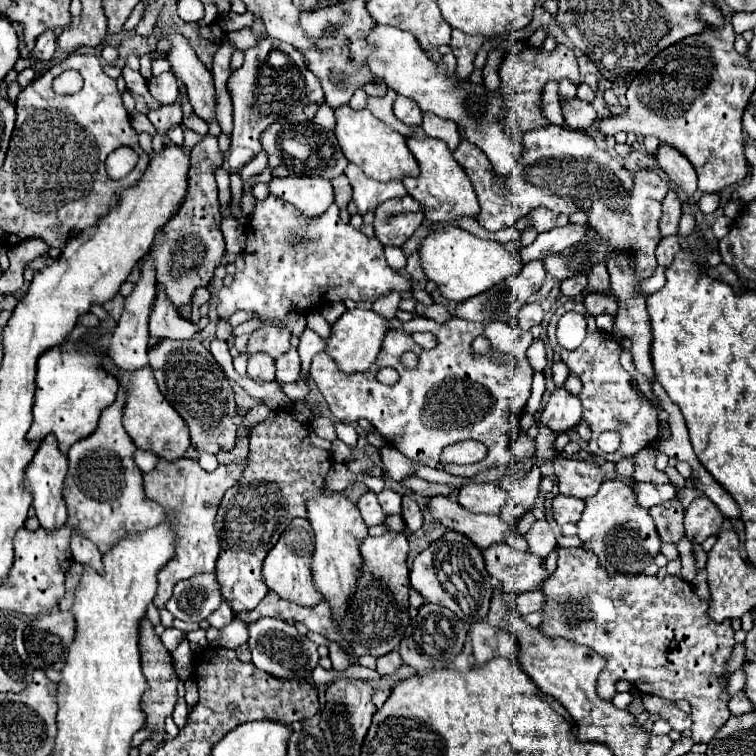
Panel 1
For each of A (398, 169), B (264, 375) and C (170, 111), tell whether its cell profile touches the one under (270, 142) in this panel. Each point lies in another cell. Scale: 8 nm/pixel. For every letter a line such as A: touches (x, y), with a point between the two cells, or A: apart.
A: touches (340, 147)
B: apart
C: apart

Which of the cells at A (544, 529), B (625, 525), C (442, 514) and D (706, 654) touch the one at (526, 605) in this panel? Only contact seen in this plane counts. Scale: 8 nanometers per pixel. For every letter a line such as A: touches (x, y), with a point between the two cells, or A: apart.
A: apart
B: apart
C: apart
D: touches (545, 599)

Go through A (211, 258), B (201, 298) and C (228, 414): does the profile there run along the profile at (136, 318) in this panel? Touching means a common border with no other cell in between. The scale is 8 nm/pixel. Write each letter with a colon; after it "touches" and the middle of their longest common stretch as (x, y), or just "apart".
A: touches (155, 270)
B: apart
C: touches (147, 355)

